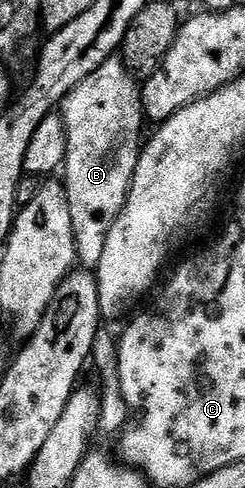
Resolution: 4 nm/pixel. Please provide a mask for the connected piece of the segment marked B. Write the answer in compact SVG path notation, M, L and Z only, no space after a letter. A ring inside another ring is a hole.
M118 59L105 61L92 75L85 77L76 88L62 101L60 116L66 130L67 149L64 162L64 184L68 211L72 211L72 231L74 232L74 248L76 257L85 268L97 270L100 255L104 255L104 243L112 223L126 206L126 196L130 190L130 180L134 177L134 168L138 162L140 140L134 129L144 124L140 85L132 73Z

